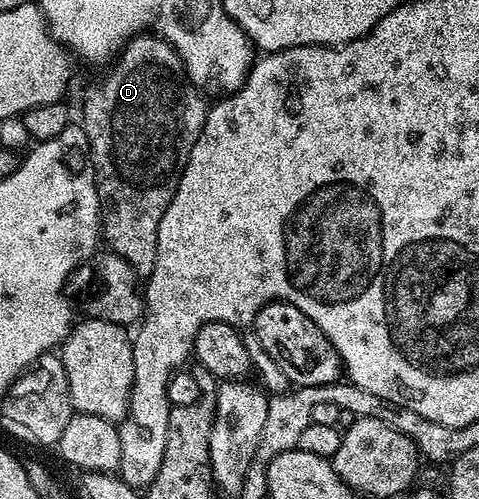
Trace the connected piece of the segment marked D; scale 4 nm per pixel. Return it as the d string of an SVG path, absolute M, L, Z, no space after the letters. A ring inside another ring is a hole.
M156 35L130 37L109 67L86 91L79 121L89 140L89 154L97 176L104 240L107 245L109 241L108 248L112 252L129 261L138 275L148 275L155 263L157 232L163 211L167 211L171 199L175 199L179 179L187 167L187 159L191 159L191 147L195 147L195 139L199 139L205 126L206 98L189 82L175 47Z

